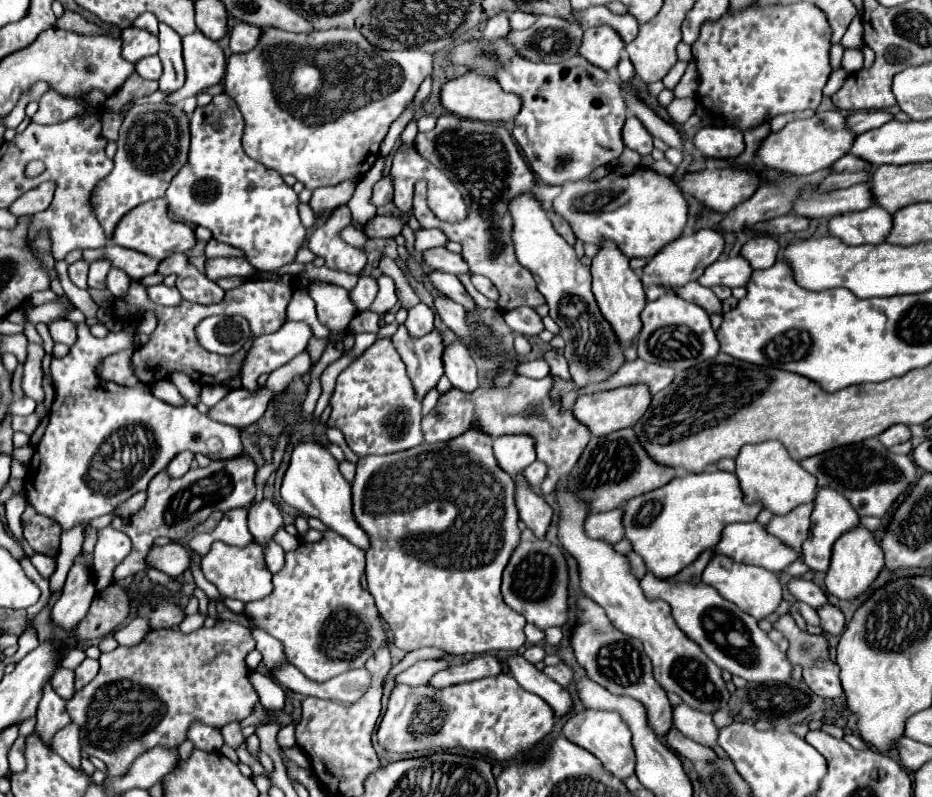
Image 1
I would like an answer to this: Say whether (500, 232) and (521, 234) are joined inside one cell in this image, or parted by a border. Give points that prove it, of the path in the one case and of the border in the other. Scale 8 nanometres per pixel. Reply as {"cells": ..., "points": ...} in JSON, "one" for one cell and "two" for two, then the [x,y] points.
{"cells":"two","points":[[532,273],[518,261],[512,241],[513,219],[509,208],[510,203],[514,199],[527,195]]}

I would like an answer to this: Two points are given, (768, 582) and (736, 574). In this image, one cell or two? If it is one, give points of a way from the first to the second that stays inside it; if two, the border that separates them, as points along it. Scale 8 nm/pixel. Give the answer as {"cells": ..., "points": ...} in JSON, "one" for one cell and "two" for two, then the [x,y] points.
{"cells":"one","points":[[752,585]]}

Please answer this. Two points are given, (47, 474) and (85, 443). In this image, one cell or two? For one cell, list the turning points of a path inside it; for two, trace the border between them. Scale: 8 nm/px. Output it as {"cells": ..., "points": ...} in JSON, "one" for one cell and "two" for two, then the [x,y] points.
{"cells":"one","points":[[72,463]]}

